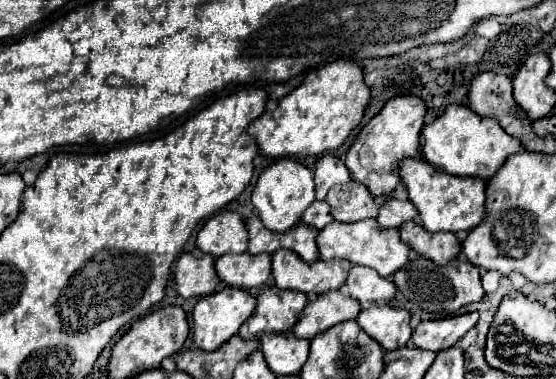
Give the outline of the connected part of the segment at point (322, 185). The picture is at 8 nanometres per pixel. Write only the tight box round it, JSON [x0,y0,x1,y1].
[314,154,352,200]

